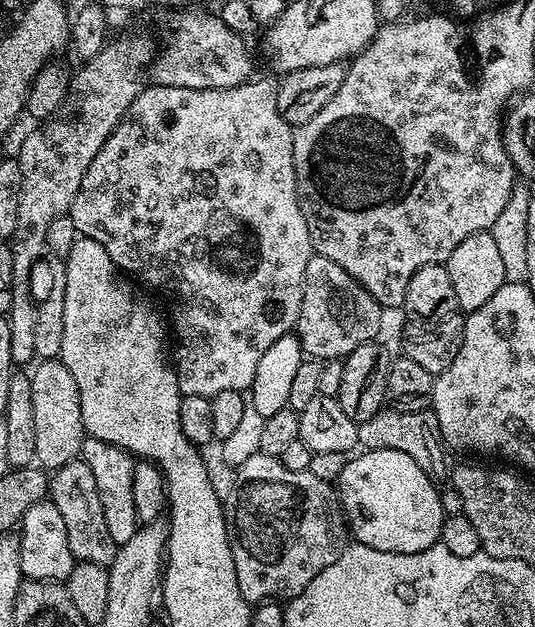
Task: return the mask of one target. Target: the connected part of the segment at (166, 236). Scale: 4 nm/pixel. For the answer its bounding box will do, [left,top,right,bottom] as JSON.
[69,77,313,397]

